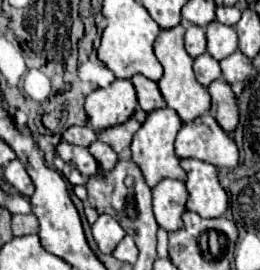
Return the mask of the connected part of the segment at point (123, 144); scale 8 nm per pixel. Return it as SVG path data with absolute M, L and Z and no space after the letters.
M138 108L134 112L134 116L130 120L126 120L124 124L118 124L118 126L112 126L112 128L106 128L104 132L100 132L100 140L110 144L114 148L114 152L118 152L118 154L128 152L128 146L132 144L132 138L136 134L136 130L144 124L146 116L148 114Z

